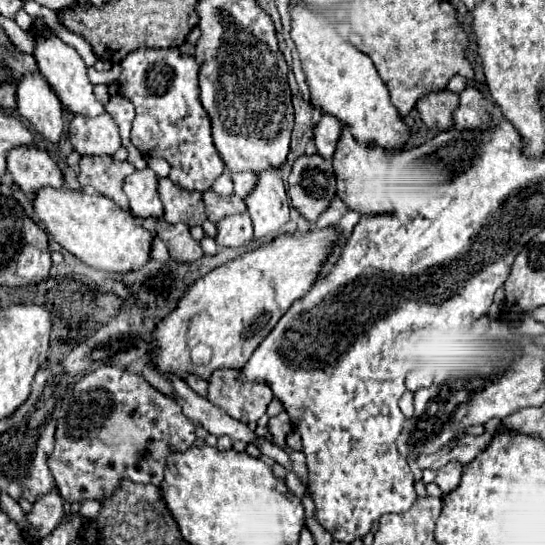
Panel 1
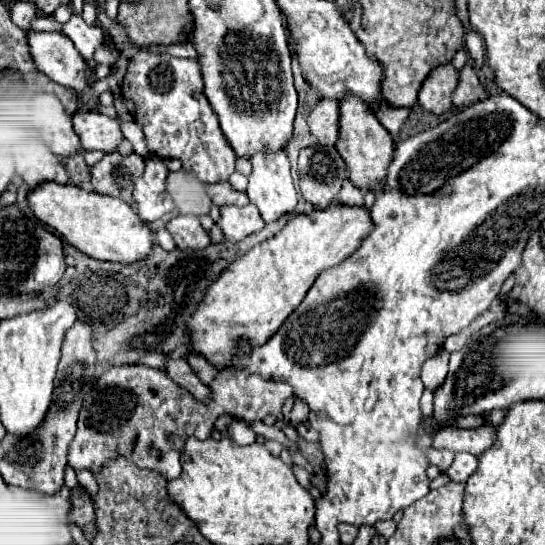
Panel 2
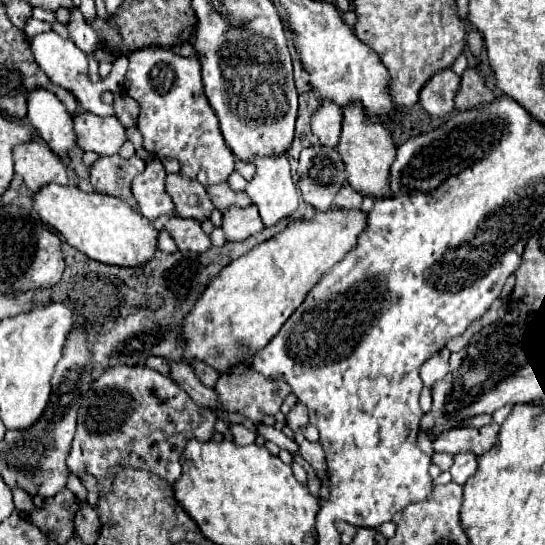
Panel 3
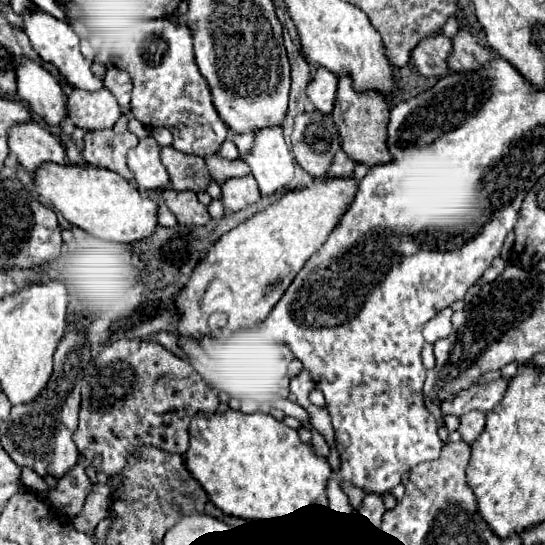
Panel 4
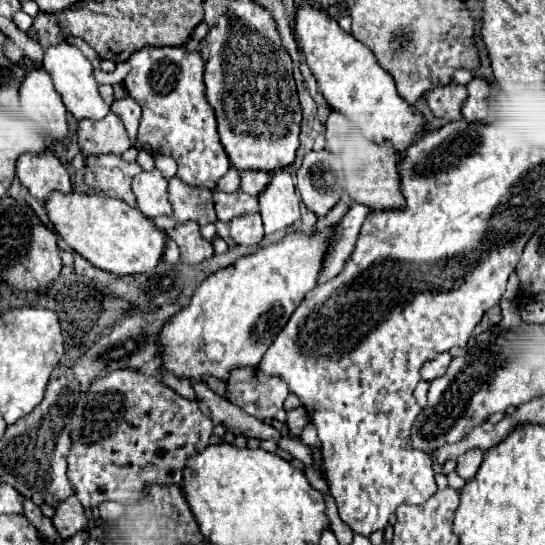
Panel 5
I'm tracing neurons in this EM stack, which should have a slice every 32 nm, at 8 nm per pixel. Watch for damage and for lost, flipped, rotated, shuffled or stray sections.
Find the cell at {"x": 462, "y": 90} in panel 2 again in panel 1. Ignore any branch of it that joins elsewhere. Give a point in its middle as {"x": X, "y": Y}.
{"x": 478, "y": 114}

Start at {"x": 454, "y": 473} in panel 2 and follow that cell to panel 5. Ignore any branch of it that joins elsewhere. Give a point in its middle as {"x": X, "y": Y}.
{"x": 468, "y": 465}

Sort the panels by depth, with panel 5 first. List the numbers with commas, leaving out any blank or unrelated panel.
5, 1, 4, 3, 2

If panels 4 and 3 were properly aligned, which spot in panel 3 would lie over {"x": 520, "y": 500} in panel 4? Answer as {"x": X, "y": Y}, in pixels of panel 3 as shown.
{"x": 510, "y": 544}

